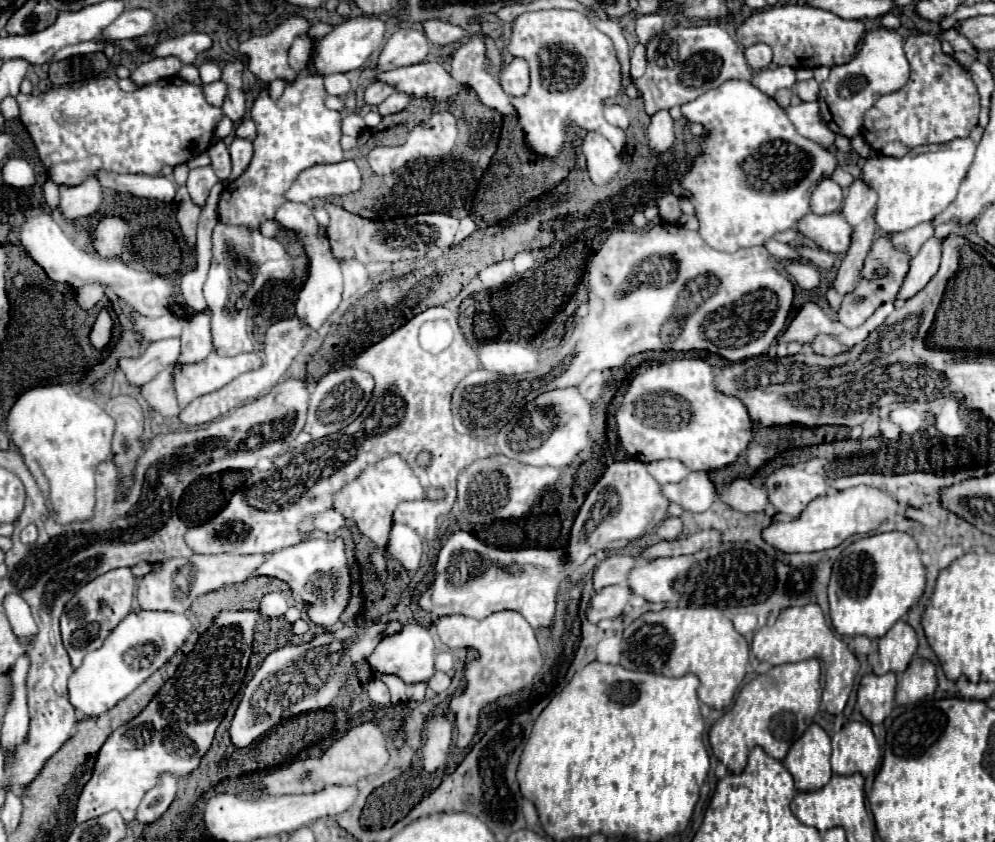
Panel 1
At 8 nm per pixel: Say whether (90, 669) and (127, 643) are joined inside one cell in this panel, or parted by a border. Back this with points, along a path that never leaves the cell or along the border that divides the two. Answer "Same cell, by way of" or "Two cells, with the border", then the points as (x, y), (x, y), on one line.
Same cell, by way of (107, 654)

